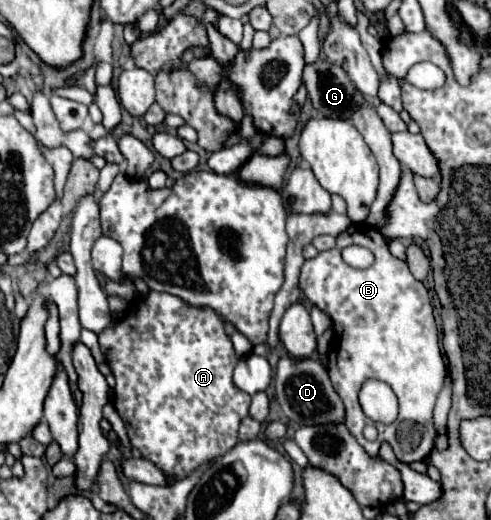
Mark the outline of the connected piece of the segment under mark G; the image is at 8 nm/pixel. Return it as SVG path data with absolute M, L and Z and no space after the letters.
M319 59L313 65L305 65L303 83L321 117L349 119L363 103L363 95L349 81L347 73L333 63Z

